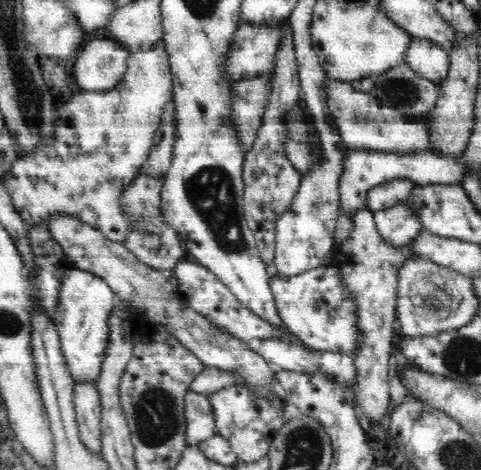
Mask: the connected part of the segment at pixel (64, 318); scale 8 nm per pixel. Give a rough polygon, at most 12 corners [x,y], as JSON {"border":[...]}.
{"border":[[87,271],[62,276],[53,322],[72,379],[95,384],[115,299]]}

